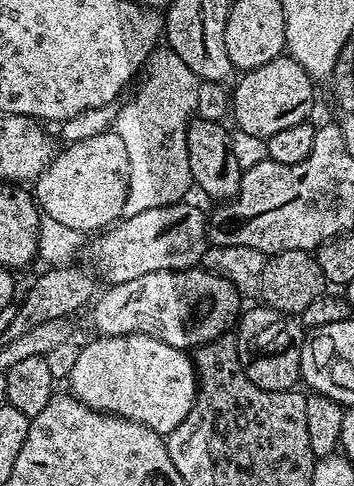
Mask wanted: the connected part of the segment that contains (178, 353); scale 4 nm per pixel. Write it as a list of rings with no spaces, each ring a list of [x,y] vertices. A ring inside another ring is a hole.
[[[149,334],[96,335],[94,339],[79,349],[69,377],[70,395],[95,412],[149,426],[149,430],[164,438],[177,430],[195,401],[194,359],[186,351],[166,345]]]

